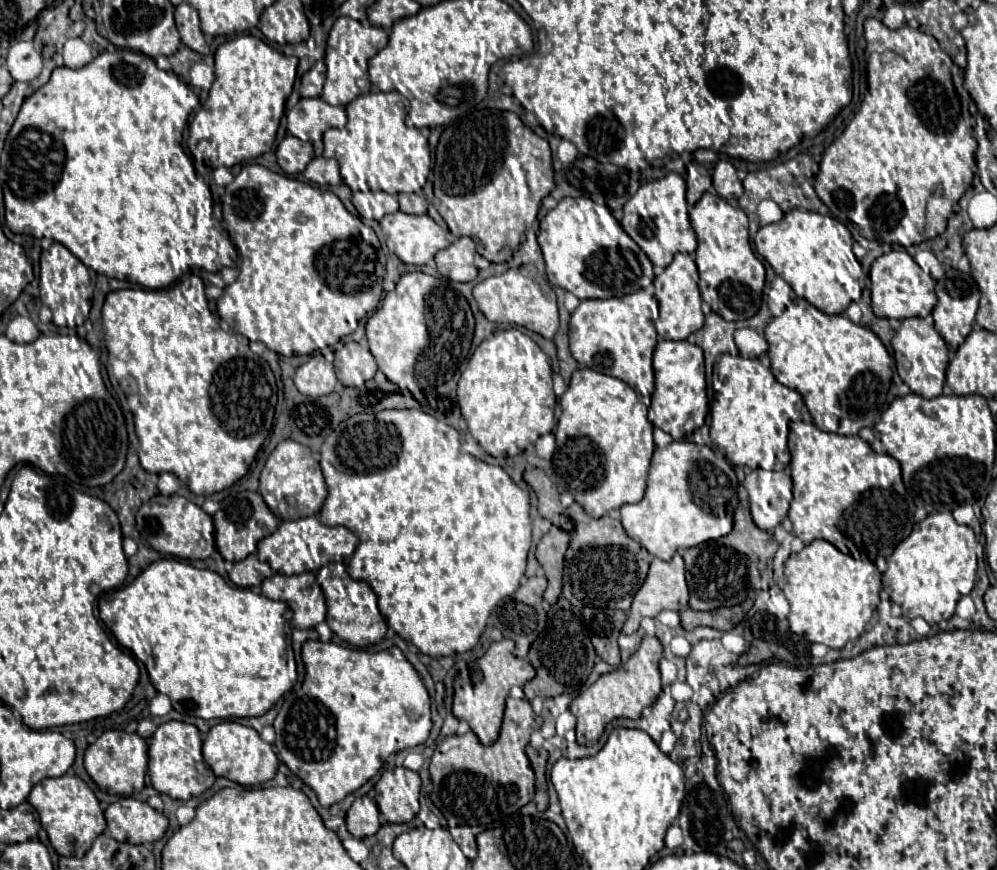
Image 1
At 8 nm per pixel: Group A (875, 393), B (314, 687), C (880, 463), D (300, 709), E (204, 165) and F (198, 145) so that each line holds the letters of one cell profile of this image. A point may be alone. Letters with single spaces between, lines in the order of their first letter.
A
B D
C
E F

